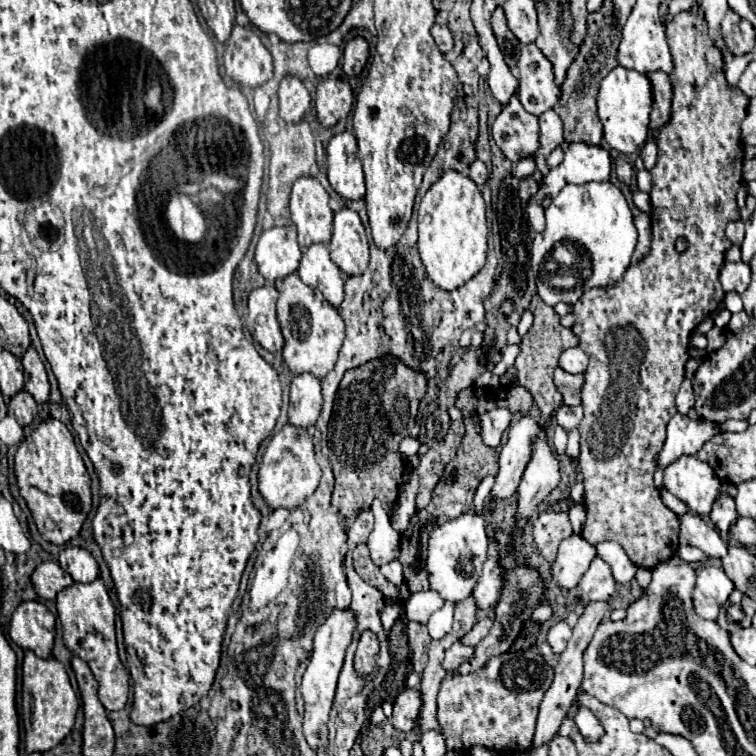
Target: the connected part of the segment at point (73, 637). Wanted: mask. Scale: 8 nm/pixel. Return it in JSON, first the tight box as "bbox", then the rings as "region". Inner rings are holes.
{"bbox":[56,578,130,710],"region":[[[98,578],[90,584],[72,584],[70,588],[64,588],[56,596],[56,610],[64,628],[64,646],[90,666],[94,678],[100,684],[98,688],[100,702],[104,704],[106,710],[122,710],[128,700],[130,674],[118,658],[114,636],[116,610],[104,588],[104,582]]]}

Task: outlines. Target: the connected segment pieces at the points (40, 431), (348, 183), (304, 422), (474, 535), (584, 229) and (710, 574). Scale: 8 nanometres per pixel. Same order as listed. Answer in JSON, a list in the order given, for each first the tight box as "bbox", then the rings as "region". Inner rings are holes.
[{"bbox":[16,420,92,544],"region":[[[60,420],[42,422],[16,452],[16,482],[24,496],[38,532],[52,544],[66,544],[76,538],[92,508],[90,476],[74,444],[74,436]]]},{"bbox":[326,130,364,200],"region":[[[348,130],[336,134],[328,144],[326,156],[330,186],[346,200],[364,198],[364,172],[354,134]]]},{"bbox":[288,372,322,428],"region":[[[308,372],[294,376],[290,388],[288,422],[298,428],[308,428],[316,424],[322,408],[322,388],[320,380]]]},{"bbox":[428,512,488,602],"region":[[[472,512],[462,514],[456,520],[450,520],[442,526],[436,526],[428,540],[428,580],[430,588],[436,590],[444,600],[458,602],[472,594],[474,584],[480,578],[482,564],[488,552],[488,536],[486,536],[486,520],[484,516],[474,516]]]},{"bbox":[532,182,638,306],"region":[[[612,182],[566,184],[546,210],[546,230],[534,238],[532,270],[536,274],[538,296],[550,306],[558,302],[576,304],[576,300],[580,300],[580,296],[590,288],[614,286],[630,266],[630,258],[636,248],[636,236],[638,232],[634,228],[632,210],[618,186]],[[558,242],[578,246],[578,288],[548,290],[548,272],[544,270],[544,264],[550,260],[552,250]]]},{"bbox":[692,564,734,620],"region":[[[714,564],[704,566],[698,572],[696,588],[692,596],[696,614],[706,620],[716,620],[720,606],[728,600],[732,590],[734,590],[734,584],[720,566],[714,566]]]}]

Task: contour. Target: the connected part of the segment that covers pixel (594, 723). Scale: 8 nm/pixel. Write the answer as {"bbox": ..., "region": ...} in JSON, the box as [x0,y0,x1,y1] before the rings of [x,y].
{"bbox":[574,708,604,742],"region":[[[580,708],[574,716],[576,720],[576,726],[580,728],[582,736],[588,740],[588,742],[596,742],[602,734],[604,734],[604,728],[600,726],[598,718],[588,710],[588,708]]]}

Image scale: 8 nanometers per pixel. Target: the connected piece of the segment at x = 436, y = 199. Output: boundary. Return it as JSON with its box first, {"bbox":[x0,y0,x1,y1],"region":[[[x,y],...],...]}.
{"bbox":[418,172,488,292],"region":[[[444,172],[428,188],[418,208],[418,252],[430,280],[450,292],[466,284],[486,262],[488,233],[486,206],[478,186],[460,172]]]}

